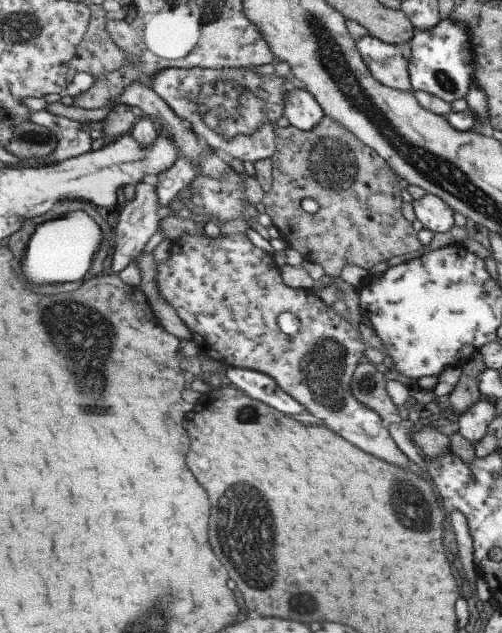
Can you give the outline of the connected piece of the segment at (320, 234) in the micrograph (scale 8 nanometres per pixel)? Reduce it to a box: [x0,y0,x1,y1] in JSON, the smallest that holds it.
[262,115,423,277]

